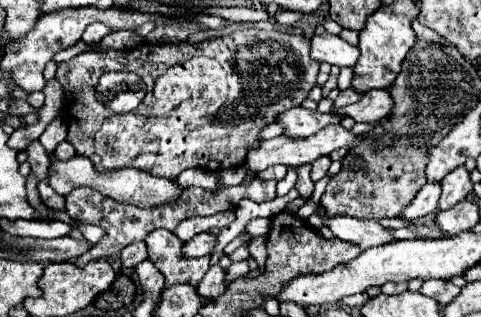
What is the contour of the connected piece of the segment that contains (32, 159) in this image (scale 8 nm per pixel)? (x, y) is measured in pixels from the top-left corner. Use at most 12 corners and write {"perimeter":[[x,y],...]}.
{"perimeter":[[38,140],[28,144],[26,154],[32,174],[46,178],[50,164]]}

